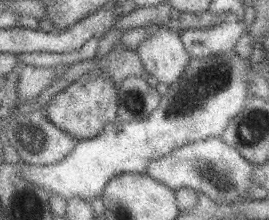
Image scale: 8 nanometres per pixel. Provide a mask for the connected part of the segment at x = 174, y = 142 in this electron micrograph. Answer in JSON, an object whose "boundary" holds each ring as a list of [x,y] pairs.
{"boundary":[[[234,50],[216,57],[206,57],[206,59],[189,58],[182,77],[176,83],[168,86],[167,92],[160,97],[156,109],[150,112],[147,118],[129,122],[116,119],[114,122],[106,124],[104,130],[97,136],[78,139],[78,144],[62,160],[44,166],[22,165],[19,174],[26,182],[40,186],[40,189],[48,196],[58,197],[65,202],[79,203],[80,201],[90,202],[93,199],[101,199],[106,182],[115,176],[126,173],[142,175],[146,165],[159,156],[166,156],[172,150],[187,143],[210,137],[219,138],[226,128],[226,124],[229,124],[230,120],[241,112],[246,100],[253,97],[249,87],[250,80],[247,76],[249,71],[248,61],[234,55]]]}

